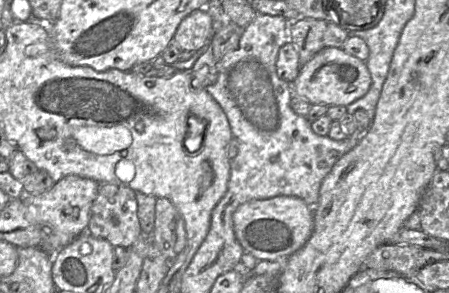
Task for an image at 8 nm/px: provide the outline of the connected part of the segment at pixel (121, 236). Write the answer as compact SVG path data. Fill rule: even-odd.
M102 183L91 207L86 232L94 237L107 240L113 247L122 246L129 249L142 235L137 210L135 191L114 183Z

